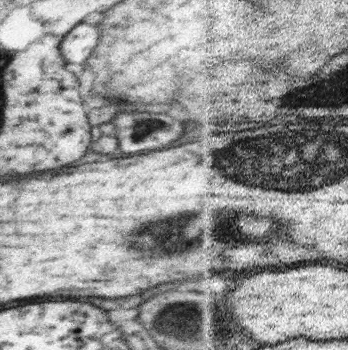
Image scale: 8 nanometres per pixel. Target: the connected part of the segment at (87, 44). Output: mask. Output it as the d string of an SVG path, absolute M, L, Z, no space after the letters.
M79 23L61 41L61 55L66 63L83 63L99 43L99 29L95 25Z

